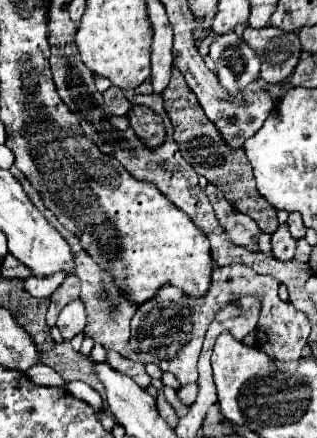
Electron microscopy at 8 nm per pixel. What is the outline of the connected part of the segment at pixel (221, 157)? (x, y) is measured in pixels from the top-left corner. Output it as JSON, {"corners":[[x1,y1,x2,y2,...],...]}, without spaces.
{"corners":[[177,67,171,69,171,81,167,85,167,89,163,91,163,101,165,101,165,111,173,123,175,129,175,141,179,143,179,151,183,153,183,157,187,159,187,163,191,163,191,167,195,167,195,171,199,175,203,175,209,183,215,183,225,199,239,211,249,215,261,231,265,233,273,233,277,223,277,211,275,207,271,207,271,203,267,203,267,199,263,199,255,187,255,177,251,175,251,163,245,155,245,149,231,149,223,135,219,133,219,129,215,127,215,123,211,123,207,119,207,115,203,113,195,93,189,89,185,77,179,73]]}

